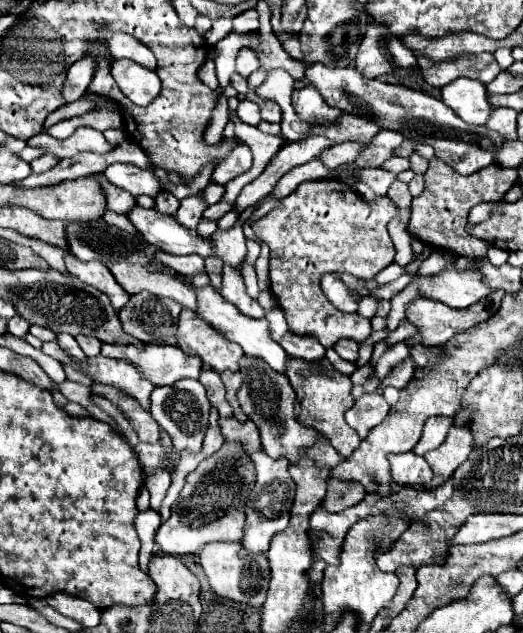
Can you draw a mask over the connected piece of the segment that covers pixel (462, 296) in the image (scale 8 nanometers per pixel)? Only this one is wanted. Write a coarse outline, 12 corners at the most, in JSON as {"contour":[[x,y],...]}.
{"contour":[[446,268],[420,292],[468,308],[490,290],[476,270]]}

